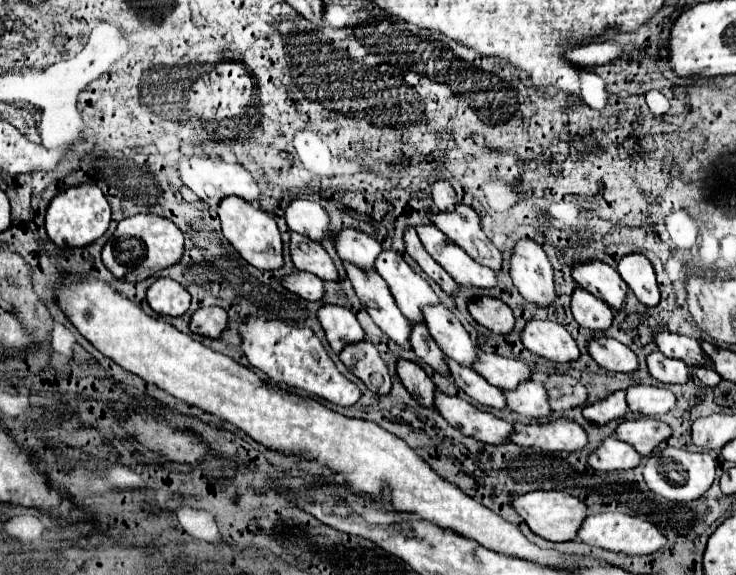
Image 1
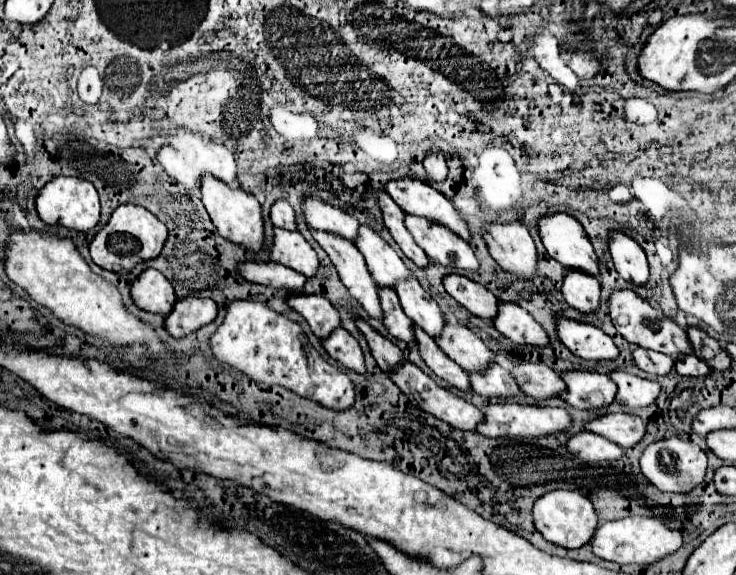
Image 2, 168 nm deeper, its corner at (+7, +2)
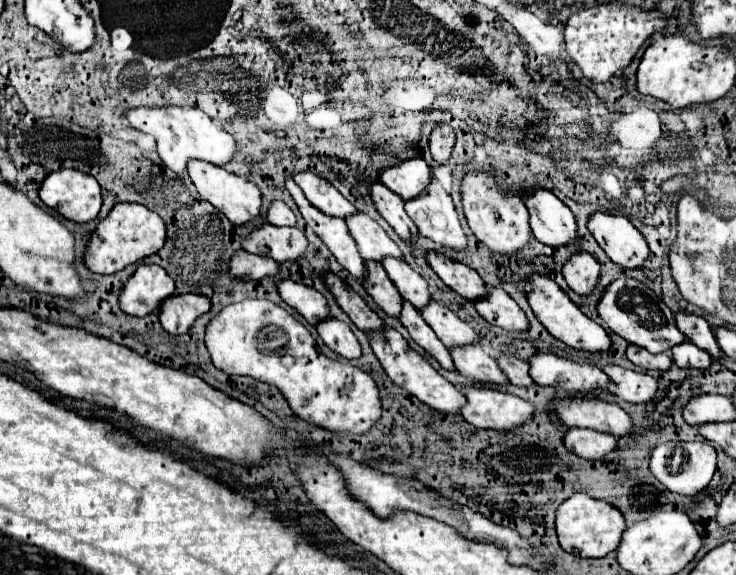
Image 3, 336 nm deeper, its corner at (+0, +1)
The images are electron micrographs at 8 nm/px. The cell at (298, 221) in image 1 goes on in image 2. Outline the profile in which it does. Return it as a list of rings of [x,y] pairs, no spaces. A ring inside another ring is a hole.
[[[279,199],[279,201],[273,203],[273,207],[271,207],[271,223],[275,227],[287,229],[287,231],[295,231],[297,229],[295,211],[293,211],[293,207],[285,199]]]

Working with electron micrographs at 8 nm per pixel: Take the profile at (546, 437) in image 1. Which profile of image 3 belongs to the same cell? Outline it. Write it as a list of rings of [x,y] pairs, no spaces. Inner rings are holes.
[[[466,388],[464,390],[468,404],[462,408],[462,418],[470,422],[476,428],[486,428],[486,430],[498,430],[498,432],[508,432],[524,422],[534,418],[534,404],[528,400],[522,400],[512,394],[502,394],[492,388]]]

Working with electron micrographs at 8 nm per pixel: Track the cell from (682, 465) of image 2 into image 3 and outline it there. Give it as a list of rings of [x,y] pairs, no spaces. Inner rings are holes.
[[[668,442],[658,446],[650,458],[652,474],[676,494],[698,494],[708,486],[716,470],[716,450],[702,442]]]

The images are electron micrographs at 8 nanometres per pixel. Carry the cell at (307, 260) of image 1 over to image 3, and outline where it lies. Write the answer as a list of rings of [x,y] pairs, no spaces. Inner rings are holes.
[[[264,224],[260,230],[250,234],[242,242],[246,252],[270,256],[276,262],[296,262],[306,256],[308,240],[298,228],[280,228],[274,224]]]

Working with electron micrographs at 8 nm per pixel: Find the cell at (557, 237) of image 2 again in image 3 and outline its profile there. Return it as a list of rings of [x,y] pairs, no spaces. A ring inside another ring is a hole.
[[[536,190],[522,198],[530,212],[530,226],[536,240],[552,248],[578,244],[578,224],[572,210],[550,190]]]

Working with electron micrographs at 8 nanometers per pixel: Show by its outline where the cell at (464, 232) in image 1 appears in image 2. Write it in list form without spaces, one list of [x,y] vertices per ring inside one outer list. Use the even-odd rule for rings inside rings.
[[[399,177],[389,181],[385,185],[385,191],[405,213],[437,221],[447,229],[459,233],[459,237],[465,241],[471,241],[467,225],[455,211],[453,203],[443,193],[433,189],[427,181],[419,177]]]

